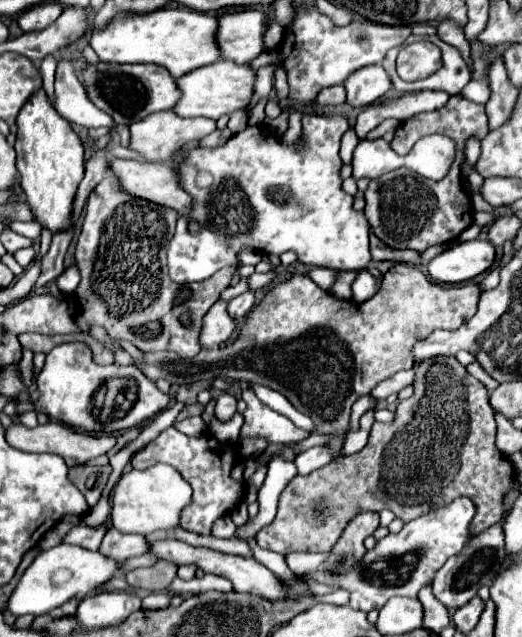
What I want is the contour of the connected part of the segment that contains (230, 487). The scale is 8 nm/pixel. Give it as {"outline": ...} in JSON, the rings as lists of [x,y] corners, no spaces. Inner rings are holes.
{"outline":[[[172,426],[172,428],[166,428],[156,440],[152,440],[146,448],[138,450],[132,456],[132,466],[138,470],[144,470],[146,466],[154,466],[158,462],[174,466],[194,490],[194,504],[190,504],[190,508],[182,512],[182,524],[180,524],[188,532],[210,534],[212,524],[220,516],[228,514],[242,498],[242,492],[244,492],[242,484],[238,484],[230,476],[236,462],[236,452],[232,446],[220,444],[210,434],[204,434],[200,438],[188,438]]]}

